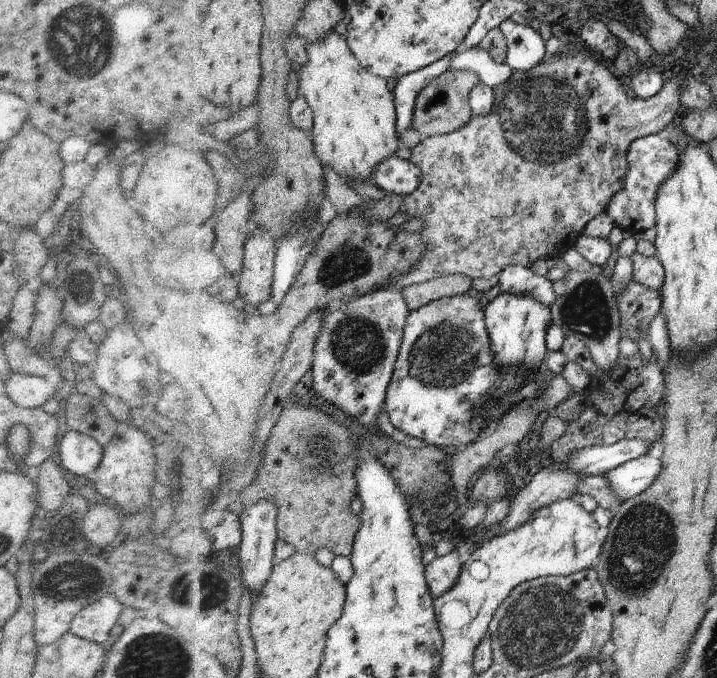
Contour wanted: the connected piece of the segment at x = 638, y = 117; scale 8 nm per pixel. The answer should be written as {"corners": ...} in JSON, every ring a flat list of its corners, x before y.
{"corners":[[566,42,562,46,562,52,559,56,554,56,554,61,547,64,542,61,531,71,514,71,511,79,504,85,494,90,495,99,491,106,491,111,486,116,477,116,472,118,458,130,445,135,434,135,425,138,416,148,412,149,411,160,414,161,424,173,424,180,420,188,404,198,400,212,410,216,423,219,423,240,427,244,427,251,423,254,422,260,413,266,411,271,404,272,386,288,394,287,404,290,406,287,416,283,425,283,436,277,446,275,466,275,470,278,490,278,500,271,504,271,510,265,522,265,531,267,539,258,556,258,558,252,575,246,576,238,582,234,584,226,590,222,591,218,602,214,607,210,610,199,617,194,623,187,626,171,629,170,629,161,627,160,628,150,633,144,633,140,641,139,648,135,656,135,669,129,678,122,681,114,685,111,682,105,683,84,687,79,699,78,698,69,678,69,675,75,668,77,664,86,658,94,647,99,630,98,620,86,620,82,592,58,590,50,581,47,581,44,574,42,572,46]]}

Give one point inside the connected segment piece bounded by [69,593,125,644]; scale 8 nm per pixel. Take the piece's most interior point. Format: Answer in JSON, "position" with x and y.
{"position":[95,622]}

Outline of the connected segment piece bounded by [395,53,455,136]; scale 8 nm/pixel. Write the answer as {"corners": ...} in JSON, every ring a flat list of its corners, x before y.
{"corners":[[454,53,446,55,438,62,410,73,399,80,395,88,395,96,397,98,398,126,401,136,404,134,402,133,404,130,408,130,410,126,413,126,418,99,422,91,441,74,450,70,454,55]]}

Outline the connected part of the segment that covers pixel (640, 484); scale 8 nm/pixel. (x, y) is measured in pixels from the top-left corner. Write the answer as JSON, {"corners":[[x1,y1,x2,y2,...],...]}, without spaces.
{"corners":[[644,455,625,462,606,474,613,491,623,500,647,489,662,470,661,458]]}

